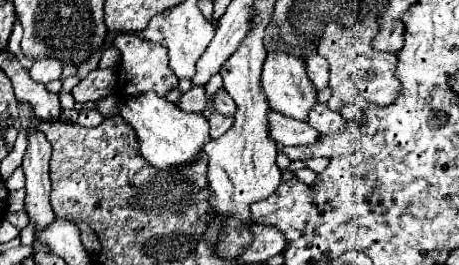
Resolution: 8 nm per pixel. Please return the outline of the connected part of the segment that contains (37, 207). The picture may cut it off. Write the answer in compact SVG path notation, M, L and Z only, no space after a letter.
M31 111L31 121L27 125L27 151L23 157L23 171L27 177L27 197L25 197L25 211L29 219L35 223L35 229L45 227L55 219L53 209L49 205L49 159L51 159L51 143L39 133L37 125L39 119Z

